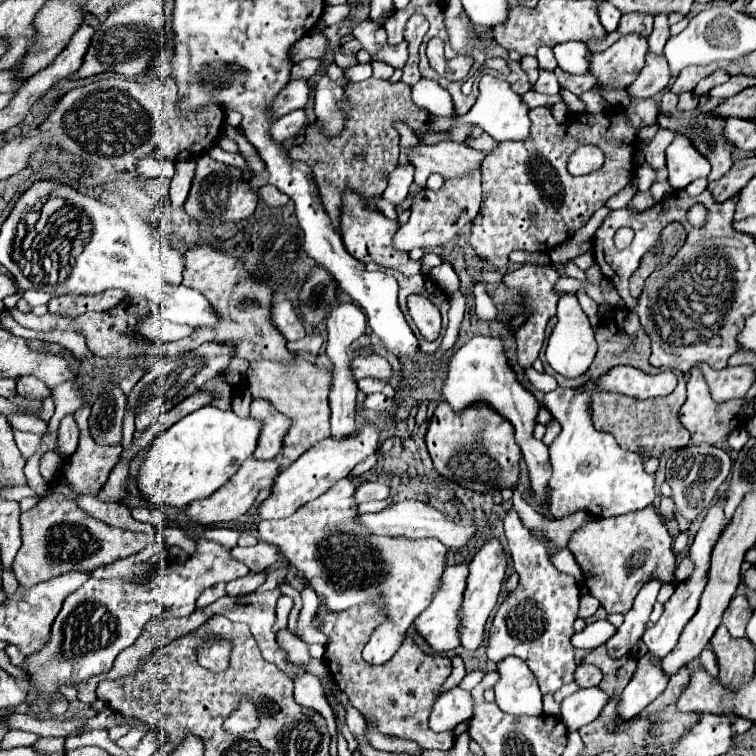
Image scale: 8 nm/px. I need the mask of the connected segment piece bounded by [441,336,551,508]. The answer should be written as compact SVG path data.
M473 336L467 344L463 344L449 360L449 372L447 378L441 386L443 398L451 404L455 412L467 408L473 402L485 402L499 414L503 414L513 426L515 426L515 440L521 446L523 460L529 470L531 486L535 492L535 498L541 508L545 508L545 498L547 498L547 482L551 476L551 466L549 466L549 454L547 446L539 440L533 438L533 428L535 428L535 416L539 410L537 398L521 386L521 382L515 376L515 370L505 354L505 340L503 336Z

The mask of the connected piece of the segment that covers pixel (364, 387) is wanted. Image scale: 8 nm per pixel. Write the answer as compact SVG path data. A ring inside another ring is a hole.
M365 378L365 380L357 381L358 389L361 390L363 394L381 392L381 394L385 394L387 397L393 397L395 395L395 390L388 385L389 383L375 378Z

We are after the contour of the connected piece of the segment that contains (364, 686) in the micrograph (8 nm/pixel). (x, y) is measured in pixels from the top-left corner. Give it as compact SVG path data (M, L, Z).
M361 604L349 610L331 614L325 610L321 616L321 632L329 636L329 644L325 650L325 660L329 662L329 670L337 686L349 696L351 704L371 722L377 724L381 734L391 734L403 740L413 740L421 748L437 748L449 750L453 748L453 732L435 734L427 726L429 712L437 700L439 686L451 674L451 660L447 656L429 656L423 654L411 638L405 638L393 660L387 664L375 666L361 658L361 650L369 640L369 634L385 620L383 612L375 604Z

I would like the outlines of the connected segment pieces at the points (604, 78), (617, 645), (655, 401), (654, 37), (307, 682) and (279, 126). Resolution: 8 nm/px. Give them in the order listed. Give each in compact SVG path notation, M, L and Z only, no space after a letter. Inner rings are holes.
M641 34L621 36L603 54L593 54L591 72L601 80L599 88L625 90L639 76L647 54L647 38Z
M651 580L641 588L631 612L625 614L625 622L619 626L617 634L605 642L611 658L623 658L641 640L659 588L661 588L659 580Z
M681 370L675 372L679 378L679 384L673 394L663 398L649 398L649 400L635 400L617 392L595 392L591 396L591 414L595 428L599 432L609 432L615 436L617 444L623 450L641 452L649 458L659 458L665 450L687 446L689 444L689 432L679 424L679 408L685 402L685 374Z
M657 14L657 16L655 16L653 32L651 32L651 36L649 36L649 52L663 54L663 46L665 46L665 42L667 42L667 36L669 36L667 14Z
M303 674L295 680L295 700L301 702L301 706L307 706L307 708L313 708L315 712L323 714L323 718L327 720L329 724L329 734L334 736L337 732L337 726L333 714L331 714L331 708L325 700L325 694L323 694L323 688L321 688L321 682L319 678L315 678L313 674Z
M295 110L295 112L291 112L291 114L279 118L279 120L275 120L271 124L271 138L279 140L279 142L293 140L299 134L299 130L303 128L305 122L307 122L305 112L303 110Z

